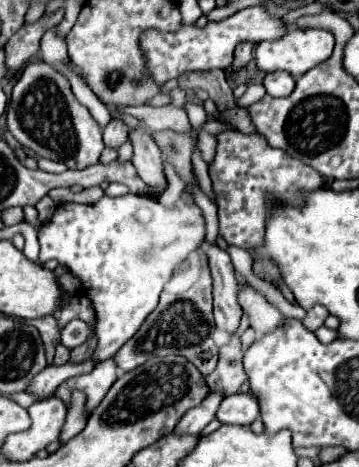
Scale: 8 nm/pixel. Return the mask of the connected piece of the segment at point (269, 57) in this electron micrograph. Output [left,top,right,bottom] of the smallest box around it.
[254,29,334,77]

